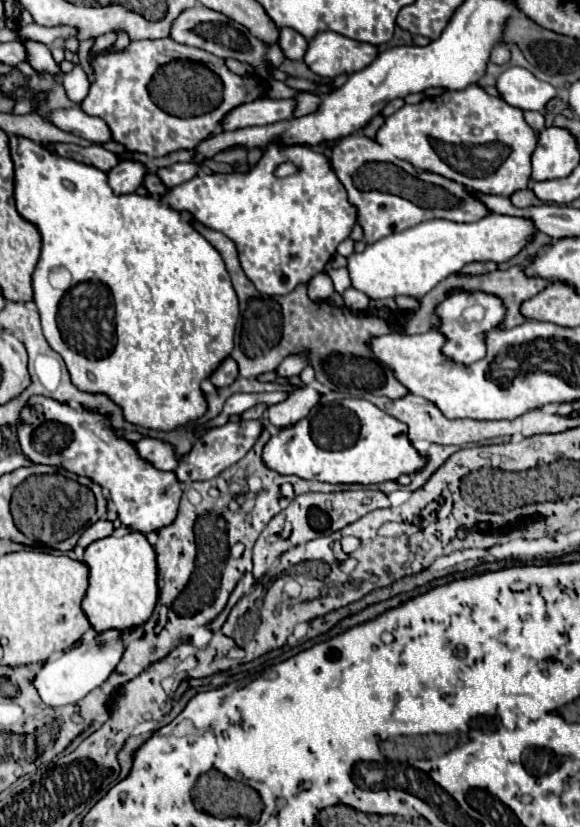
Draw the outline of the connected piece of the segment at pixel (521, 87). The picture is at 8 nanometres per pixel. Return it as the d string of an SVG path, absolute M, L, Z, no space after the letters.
M508 68L496 82L502 100L520 110L544 110L546 102L558 96L556 88L538 80L526 68Z

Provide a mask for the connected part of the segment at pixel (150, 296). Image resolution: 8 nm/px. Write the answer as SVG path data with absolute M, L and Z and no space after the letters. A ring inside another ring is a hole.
M10 136L10 150L12 150L14 174L16 174L14 200L16 200L18 214L24 220L32 222L38 228L40 236L42 236L42 254L40 254L40 260L38 260L34 276L32 276L34 302L40 310L44 336L46 336L50 348L64 358L66 368L72 376L72 382L80 390L108 394L116 404L122 406L124 416L126 416L128 422L144 426L144 428L174 430L176 426L182 426L190 420L200 418L206 410L204 394L200 390L200 382L204 378L208 378L212 374L212 370L216 370L216 366L226 356L230 356L232 346L234 346L234 330L236 330L236 322L238 322L238 298L236 298L236 292L232 288L230 276L226 272L224 260L220 258L218 250L202 234L192 230L192 226L188 222L184 222L176 210L166 206L156 196L150 196L150 194L148 196L140 196L140 194L120 194L118 196L118 194L114 194L108 186L108 174L102 172L96 166L88 166L88 164L82 164L82 162L52 154L52 152L44 150L40 144L28 140L28 138ZM60 266L66 268L72 276L72 282L66 290L64 288L54 288L50 284L52 270L56 270Z

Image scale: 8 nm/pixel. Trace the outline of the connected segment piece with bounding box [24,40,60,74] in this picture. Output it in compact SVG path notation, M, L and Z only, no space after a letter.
M24 42L26 44L26 50L28 50L28 62L38 70L38 72L48 72L48 74L58 74L60 68L58 64L54 62L50 50L40 44L40 42Z

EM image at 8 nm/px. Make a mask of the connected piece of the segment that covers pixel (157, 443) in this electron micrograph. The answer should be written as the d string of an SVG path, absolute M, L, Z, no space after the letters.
M144 438L136 442L136 448L144 460L150 460L158 470L176 470L178 456L170 442L158 438Z

